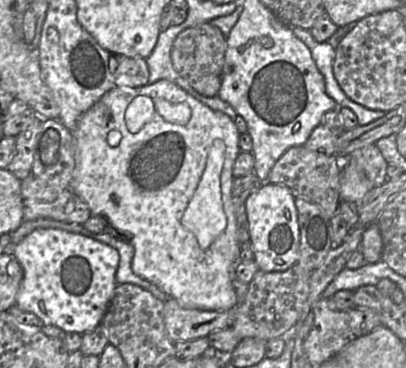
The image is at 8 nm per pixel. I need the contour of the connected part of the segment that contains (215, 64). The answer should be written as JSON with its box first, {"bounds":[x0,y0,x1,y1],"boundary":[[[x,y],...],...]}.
{"bounds":[171,22,226,97],"boundary":[[[209,22],[183,30],[176,37],[171,61],[175,70],[200,94],[207,97],[218,95],[225,62],[226,38],[222,31]]]}

